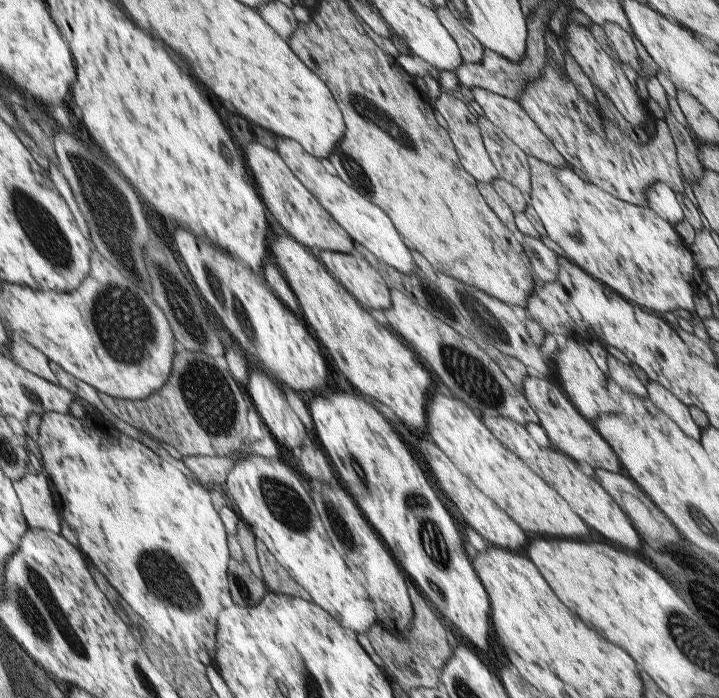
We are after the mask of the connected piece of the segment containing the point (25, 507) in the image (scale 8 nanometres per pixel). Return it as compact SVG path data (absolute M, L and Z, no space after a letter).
M25 472L25 476L13 482L13 488L29 528L59 534L59 512L53 506L49 480L45 480L45 474Z

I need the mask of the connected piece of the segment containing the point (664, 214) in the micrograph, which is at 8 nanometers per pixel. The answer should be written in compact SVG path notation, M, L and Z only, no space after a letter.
M655 182L649 190L647 190L647 208L653 210L655 214L659 214L663 220L667 220L671 226L685 218L681 204L675 200L673 190L663 184L663 182Z

